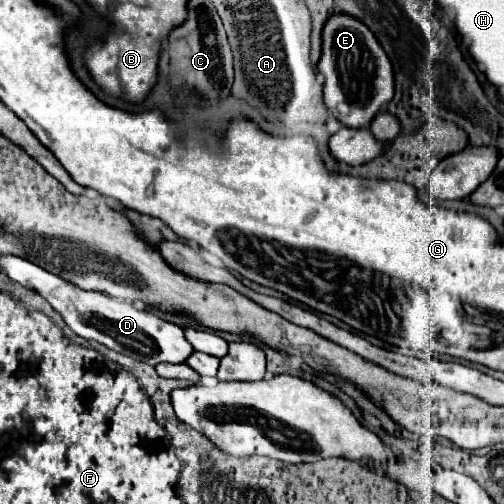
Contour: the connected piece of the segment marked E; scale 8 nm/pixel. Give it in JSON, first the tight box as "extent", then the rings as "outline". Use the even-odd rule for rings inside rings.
{"extent":[318,13,394,127],"outline":[[[334,13],[326,19],[318,71],[324,75],[324,103],[346,127],[368,127],[382,105],[394,95],[394,71],[386,51],[382,51],[370,27],[352,15]],[[340,103],[346,103],[350,111],[342,113],[338,109]]]}

